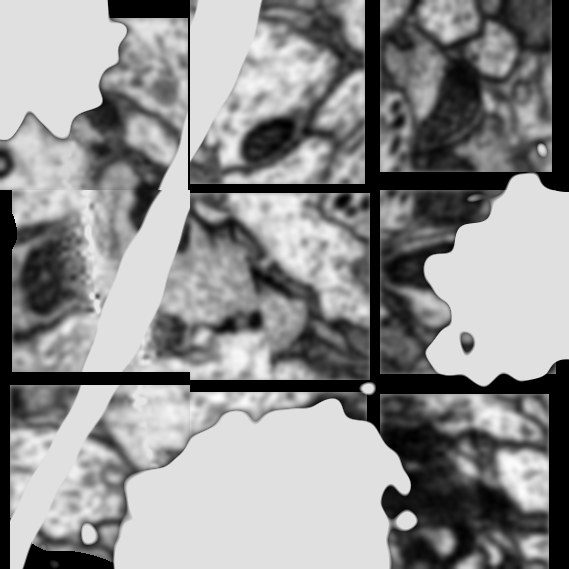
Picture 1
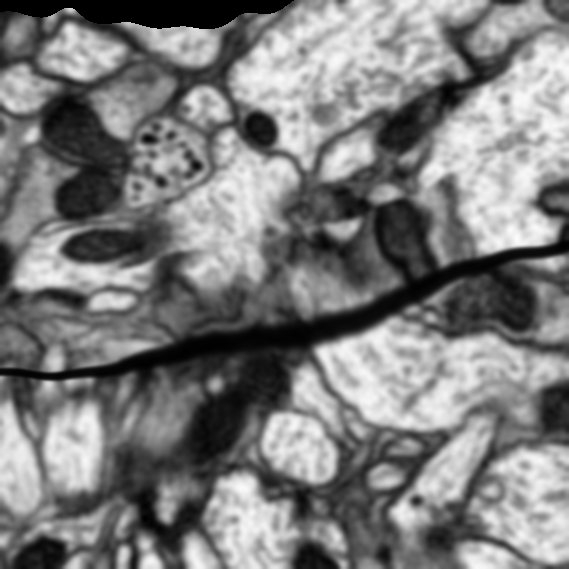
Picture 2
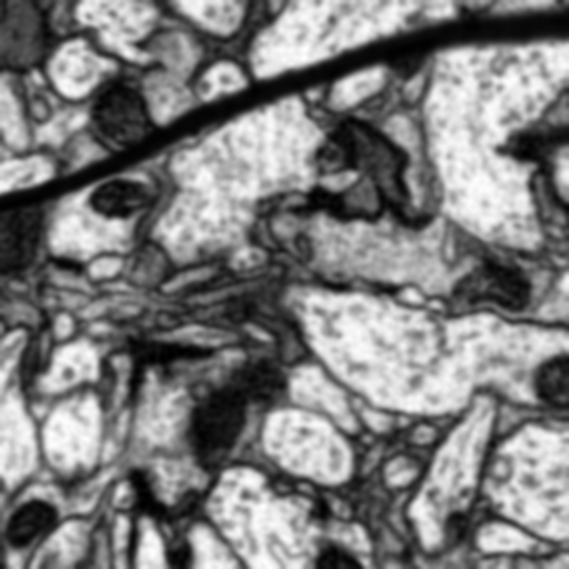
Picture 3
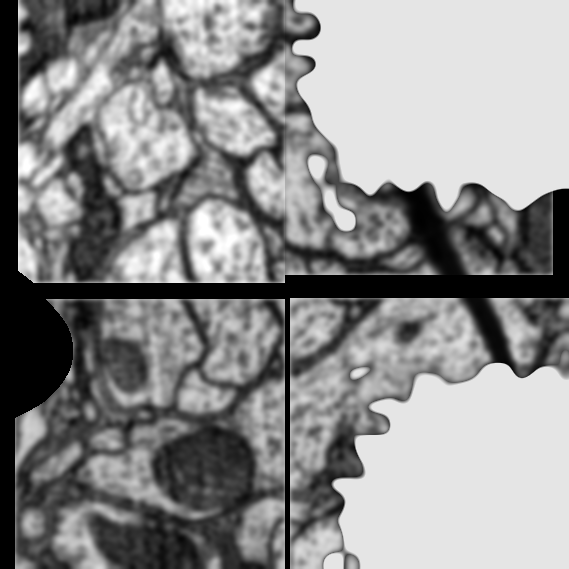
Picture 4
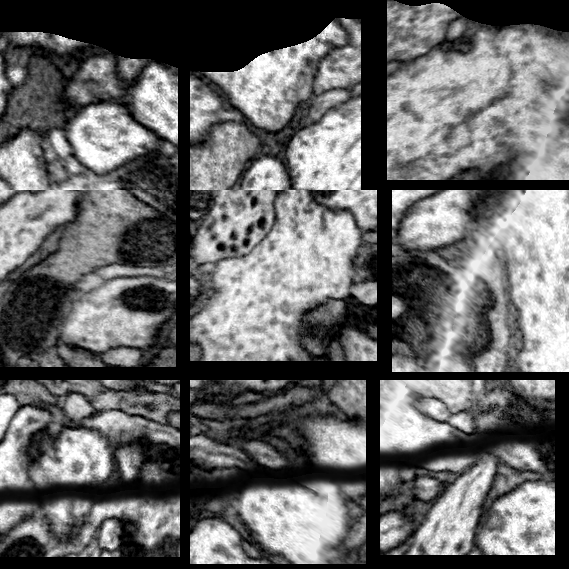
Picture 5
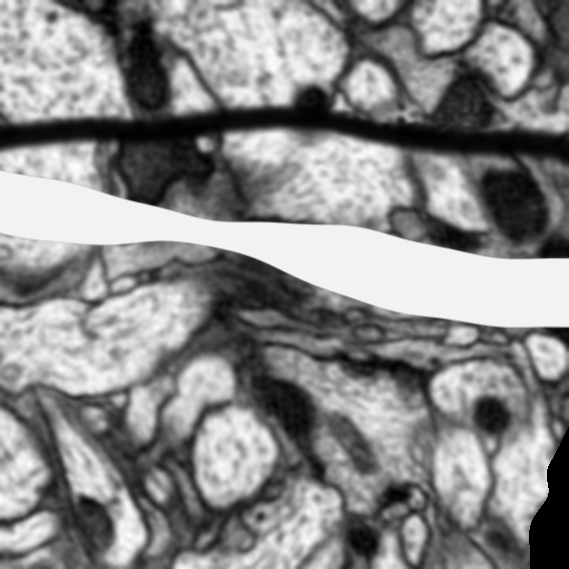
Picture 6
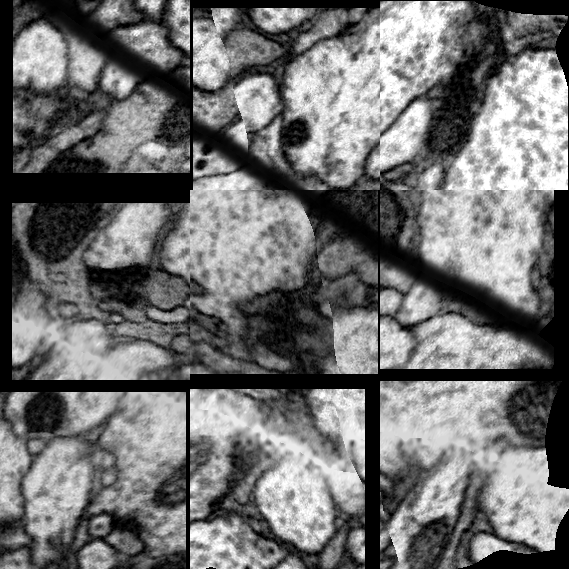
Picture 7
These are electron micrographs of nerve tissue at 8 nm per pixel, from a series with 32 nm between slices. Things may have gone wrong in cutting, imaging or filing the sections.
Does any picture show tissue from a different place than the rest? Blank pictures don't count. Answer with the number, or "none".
4

